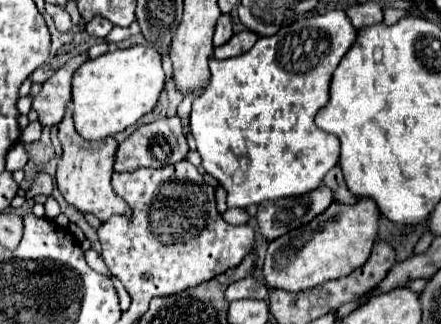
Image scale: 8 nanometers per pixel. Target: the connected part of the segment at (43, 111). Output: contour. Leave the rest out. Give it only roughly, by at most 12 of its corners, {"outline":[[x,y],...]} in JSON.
{"outline":[[85,53],[69,59],[33,99],[43,127],[57,125],[71,99],[71,77]]}

